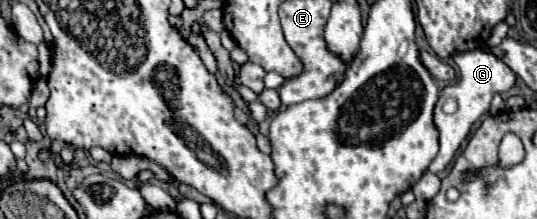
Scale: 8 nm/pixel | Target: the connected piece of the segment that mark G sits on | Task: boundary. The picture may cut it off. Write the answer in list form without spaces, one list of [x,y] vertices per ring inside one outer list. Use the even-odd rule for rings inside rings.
[[[477,48],[471,52],[461,52],[455,54],[455,64],[459,66],[459,80],[455,82],[455,88],[445,88],[439,96],[437,108],[435,108],[435,126],[439,130],[439,154],[435,156],[435,160],[429,164],[429,172],[439,174],[445,170],[445,166],[453,160],[455,152],[459,150],[461,142],[469,136],[471,126],[485,114],[489,112],[489,104],[491,98],[495,94],[503,94],[507,90],[511,90],[515,86],[515,72],[511,72],[511,68],[507,68],[507,64],[503,64],[503,60],[499,60],[499,56],[495,56],[489,48]],[[447,100],[457,100],[457,110],[453,114],[443,112],[443,104]]]

